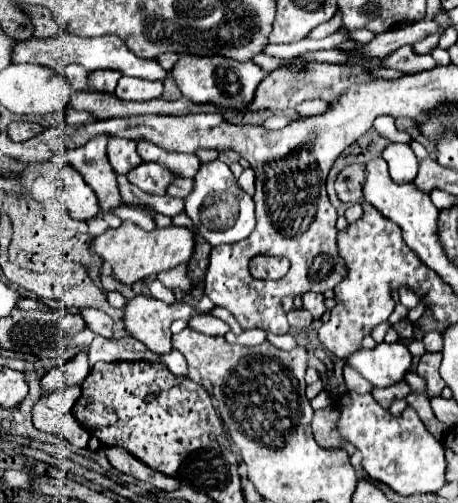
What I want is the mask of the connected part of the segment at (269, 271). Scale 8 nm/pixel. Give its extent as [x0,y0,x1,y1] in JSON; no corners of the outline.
[249,256,289,278]

